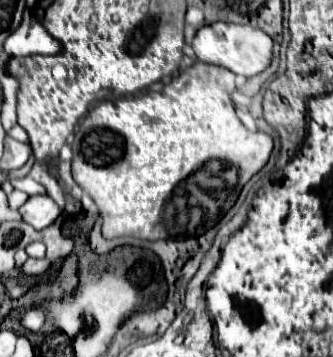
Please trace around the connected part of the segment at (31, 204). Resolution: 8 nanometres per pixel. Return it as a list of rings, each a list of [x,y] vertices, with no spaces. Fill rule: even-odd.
[[[34,195],[22,207],[18,207],[22,221],[30,223],[34,229],[44,229],[52,225],[64,211],[48,197],[48,195]]]

